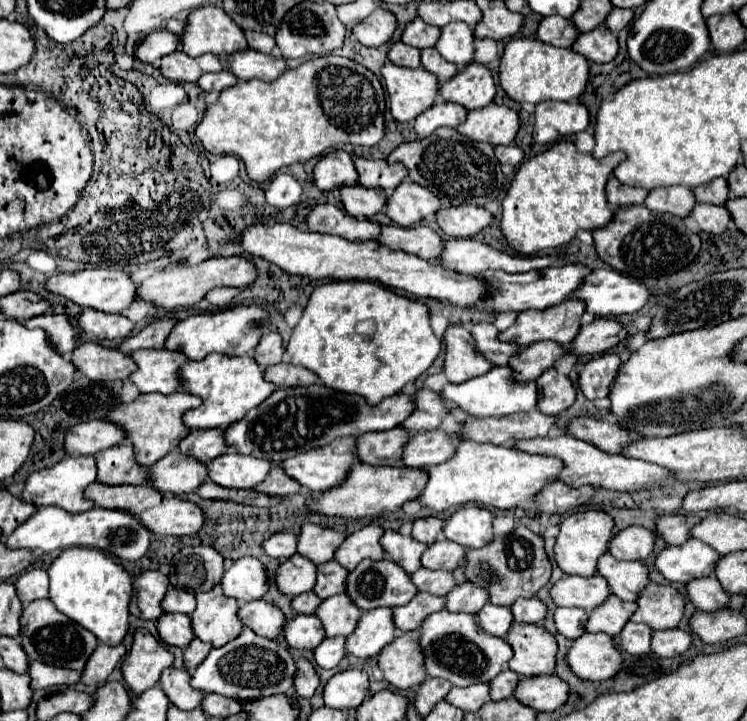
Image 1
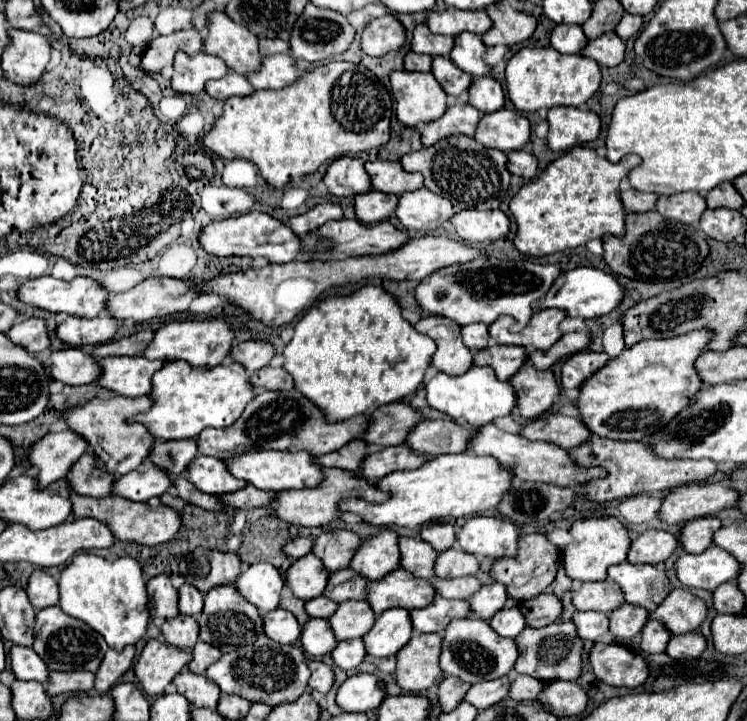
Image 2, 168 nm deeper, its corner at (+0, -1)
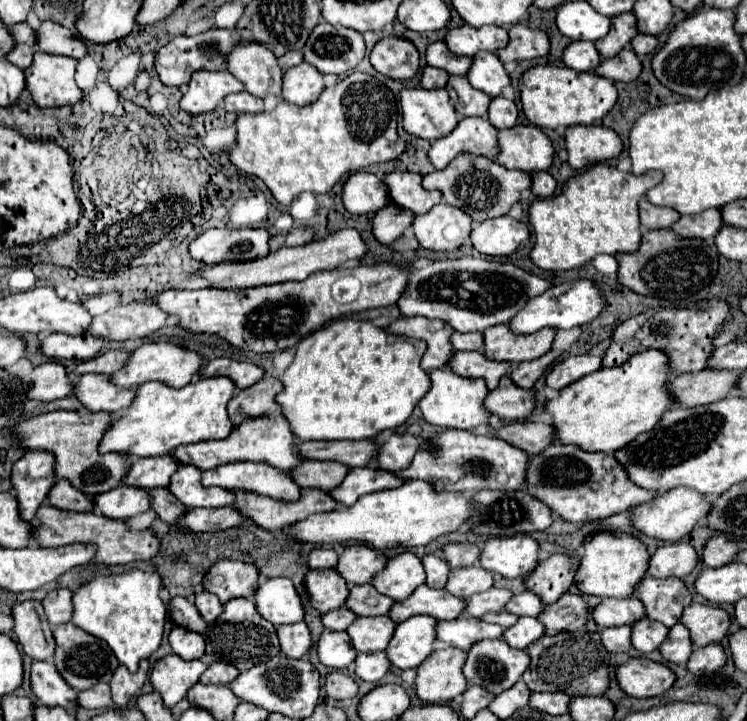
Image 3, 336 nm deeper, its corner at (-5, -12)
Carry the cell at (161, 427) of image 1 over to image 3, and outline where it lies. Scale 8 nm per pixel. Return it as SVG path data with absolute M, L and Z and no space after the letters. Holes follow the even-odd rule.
M50 412L18 424L14 434L26 448L52 452L56 456L56 478L68 478L78 490L94 496L118 488L122 476L126 476L126 468L130 468L130 458L118 456L118 452L98 452L98 440L110 428L110 420L114 420L110 412Z

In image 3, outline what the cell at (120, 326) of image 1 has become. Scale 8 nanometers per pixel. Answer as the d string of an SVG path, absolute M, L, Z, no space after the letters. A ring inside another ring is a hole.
M54 332L42 340L42 352L54 360L90 360L98 356L102 348L104 340L98 340L98 336L90 332L80 336Z

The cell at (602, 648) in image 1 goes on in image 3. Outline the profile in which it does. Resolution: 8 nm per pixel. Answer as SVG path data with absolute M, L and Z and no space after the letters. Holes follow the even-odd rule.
M630 658L616 666L616 680L624 694L634 698L652 698L666 692L676 676L664 664L652 662L648 658Z

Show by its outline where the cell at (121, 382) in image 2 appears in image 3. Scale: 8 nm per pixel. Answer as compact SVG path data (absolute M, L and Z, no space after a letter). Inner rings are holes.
M84 374L76 382L74 396L90 412L120 412L130 406L136 390L138 388L118 388L110 384L108 376L104 374Z

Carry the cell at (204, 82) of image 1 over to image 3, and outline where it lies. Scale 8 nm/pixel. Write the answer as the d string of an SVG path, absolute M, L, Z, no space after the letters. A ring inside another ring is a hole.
M244 90L244 92L236 92L236 94L226 96L224 108L234 114L242 114L242 112L258 114L258 112L264 112L264 102L262 102L262 98L254 98L252 94L248 94Z

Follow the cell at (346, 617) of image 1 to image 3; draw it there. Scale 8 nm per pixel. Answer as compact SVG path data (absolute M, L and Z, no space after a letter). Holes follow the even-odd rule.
M358 616L348 626L348 636L358 652L378 652L384 650L392 638L396 624L388 616L362 618Z

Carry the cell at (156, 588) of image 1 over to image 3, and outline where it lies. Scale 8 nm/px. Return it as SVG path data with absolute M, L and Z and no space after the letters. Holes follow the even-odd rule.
M174 596L168 604L168 610L170 610L170 618L176 626L182 626L182 628L188 628L188 630L196 630L196 632L202 632L204 630L204 620L200 618L198 610L194 608L194 604L190 604L186 598L182 596Z

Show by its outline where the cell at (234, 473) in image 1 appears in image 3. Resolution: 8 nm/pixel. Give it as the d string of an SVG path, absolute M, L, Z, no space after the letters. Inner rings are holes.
M182 466L172 476L168 488L188 508L218 508L234 504L234 494L230 490L202 486L202 470L194 466Z

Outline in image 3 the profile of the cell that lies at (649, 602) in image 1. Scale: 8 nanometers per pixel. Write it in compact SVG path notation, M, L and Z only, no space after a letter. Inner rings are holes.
M692 602L684 608L680 622L690 630L694 646L708 646L712 642L720 642L726 636L730 616L722 608Z

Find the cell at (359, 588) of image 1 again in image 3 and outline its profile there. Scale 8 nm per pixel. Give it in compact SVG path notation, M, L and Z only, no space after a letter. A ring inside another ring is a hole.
M422 584L418 590L414 590L406 600L394 602L388 616L398 624L414 614L426 614L434 616L436 620L454 620L462 614L466 602L462 598L456 598L448 590L434 590Z

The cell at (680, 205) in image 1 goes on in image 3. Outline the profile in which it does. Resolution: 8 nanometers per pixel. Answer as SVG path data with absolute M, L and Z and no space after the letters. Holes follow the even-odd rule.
M708 208L706 212L698 212L698 216L680 216L678 222L672 224L672 230L684 238L710 238L722 228L722 218L718 208Z

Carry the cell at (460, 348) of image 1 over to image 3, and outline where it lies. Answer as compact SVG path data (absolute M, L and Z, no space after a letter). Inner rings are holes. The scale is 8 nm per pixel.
M400 318L392 326L388 326L388 332L404 334L410 338L426 340L428 348L422 358L424 370L450 370L450 360L454 354L454 346L450 344L450 336L454 334L454 328L446 324L444 320L430 320L430 318Z

